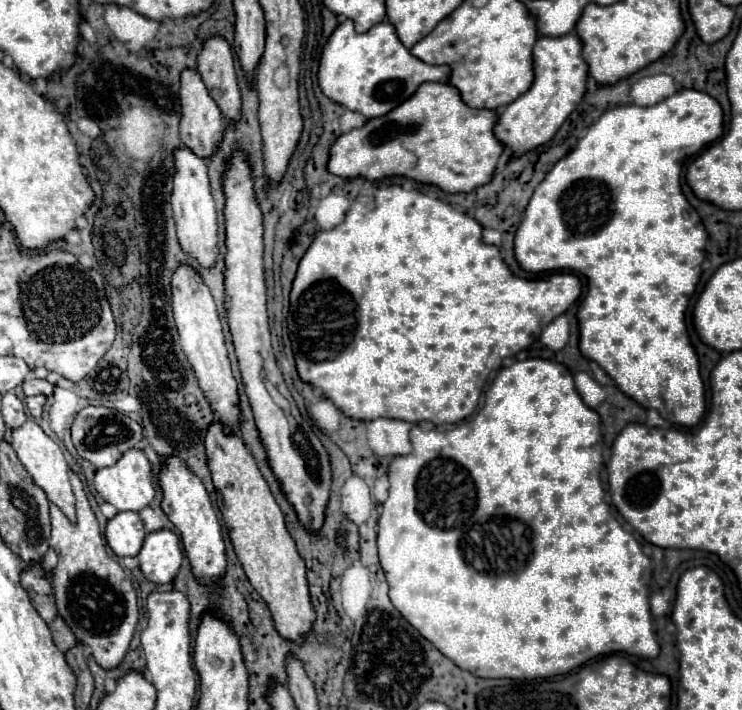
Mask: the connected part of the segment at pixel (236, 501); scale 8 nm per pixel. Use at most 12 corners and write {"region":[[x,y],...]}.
{"region":[[238,433],[204,447],[244,573],[278,633],[312,627],[304,561]]}

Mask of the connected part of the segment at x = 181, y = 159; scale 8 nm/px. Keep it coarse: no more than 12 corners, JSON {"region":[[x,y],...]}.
{"region":[[174,149],[172,211],[180,245],[216,263],[218,225],[206,161]]}

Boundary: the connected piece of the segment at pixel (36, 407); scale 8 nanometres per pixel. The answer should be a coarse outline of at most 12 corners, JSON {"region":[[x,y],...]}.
{"region":[[44,395],[26,397],[26,407],[34,419],[40,419]]}

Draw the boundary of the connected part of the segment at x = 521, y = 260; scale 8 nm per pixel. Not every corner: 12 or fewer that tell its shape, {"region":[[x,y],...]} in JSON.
{"region":[[682,89],[606,111],[536,187],[528,273],[588,279],[580,353],[662,419],[706,403]]}

